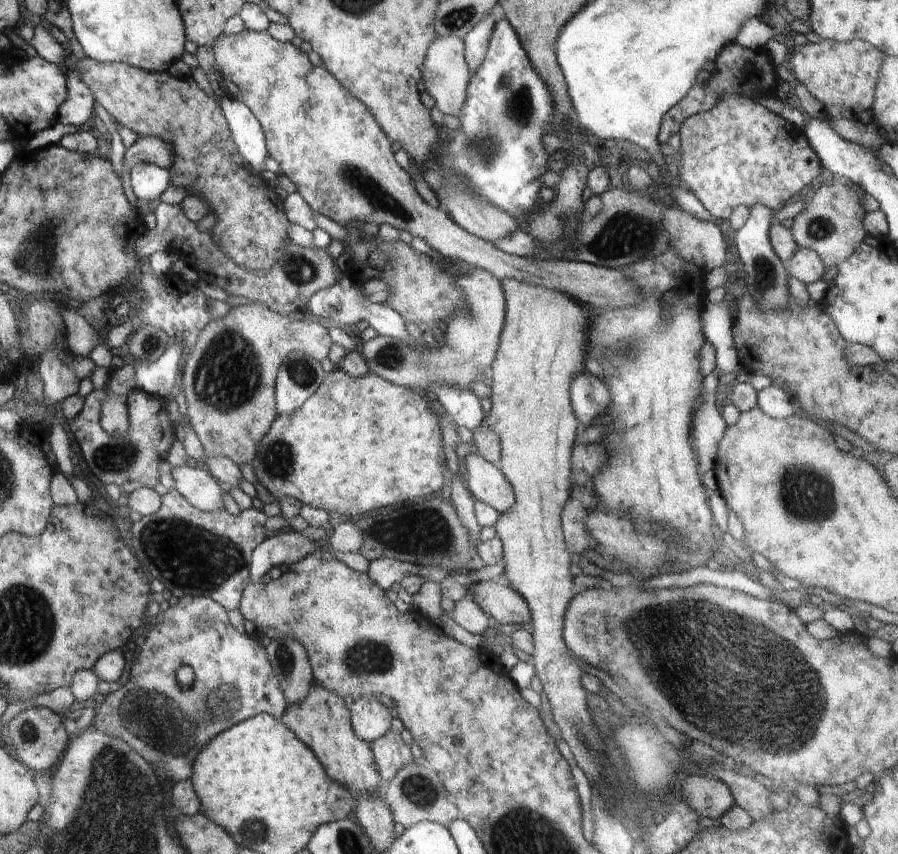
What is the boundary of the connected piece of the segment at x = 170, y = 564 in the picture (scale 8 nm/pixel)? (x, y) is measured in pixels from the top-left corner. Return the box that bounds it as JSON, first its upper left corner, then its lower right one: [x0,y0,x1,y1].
[129,490,270,611]

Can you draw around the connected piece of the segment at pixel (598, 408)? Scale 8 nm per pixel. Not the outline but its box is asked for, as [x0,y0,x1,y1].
[569,372,608,424]

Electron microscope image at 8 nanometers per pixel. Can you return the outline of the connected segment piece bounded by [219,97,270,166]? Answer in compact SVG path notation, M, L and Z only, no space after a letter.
M223 97L219 102L231 133L231 140L244 163L255 166L262 162L270 164L262 128L252 112L232 97Z

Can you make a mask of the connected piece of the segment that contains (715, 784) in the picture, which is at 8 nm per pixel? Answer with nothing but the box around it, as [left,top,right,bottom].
[682,772,735,820]

